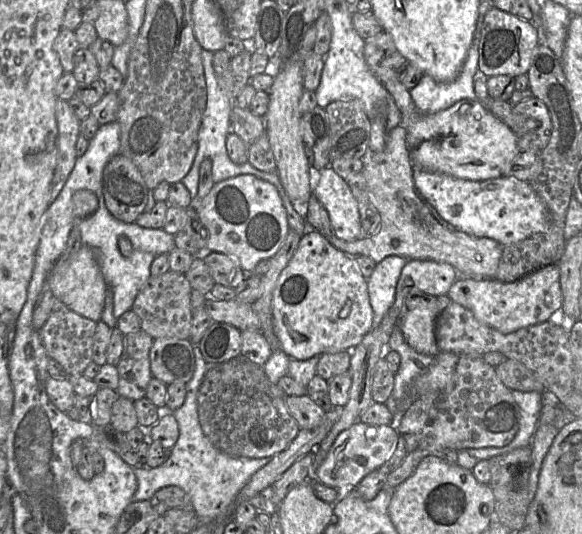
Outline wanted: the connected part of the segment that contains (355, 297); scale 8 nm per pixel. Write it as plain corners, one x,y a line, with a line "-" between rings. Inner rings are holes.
321,232
305,233
281,272
273,292
275,334
280,348
291,358
305,360
314,355
336,353
358,345
372,328
374,312
370,304
368,283
355,259
335,247

